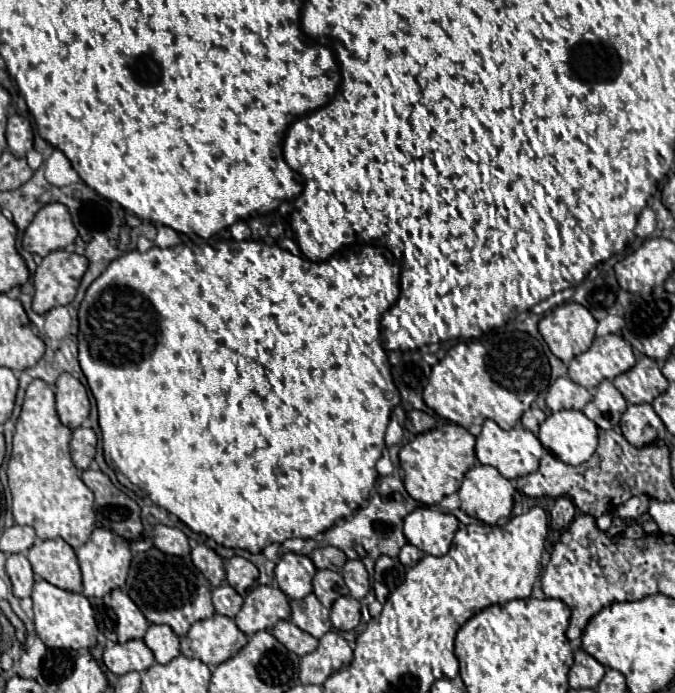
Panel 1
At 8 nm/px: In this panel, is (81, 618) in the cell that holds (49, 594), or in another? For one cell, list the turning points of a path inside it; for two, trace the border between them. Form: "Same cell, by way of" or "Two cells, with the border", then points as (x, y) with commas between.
Same cell, by way of (66, 616)

